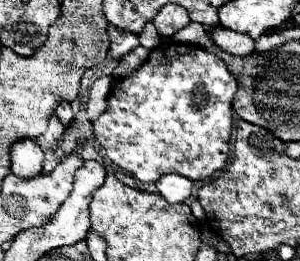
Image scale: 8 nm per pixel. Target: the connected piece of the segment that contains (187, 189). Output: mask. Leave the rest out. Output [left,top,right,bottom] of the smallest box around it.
[155,173,193,203]

